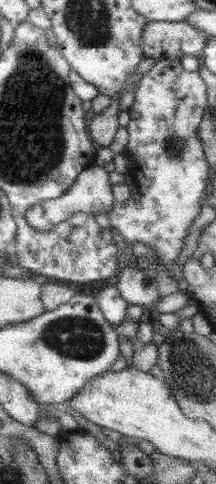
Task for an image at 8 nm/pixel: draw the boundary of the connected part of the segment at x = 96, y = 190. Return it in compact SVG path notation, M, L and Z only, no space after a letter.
M99 164L88 166L78 176L78 181L66 192L65 196L46 200L41 204L32 206L25 214L27 225L35 231L51 231L51 229L57 227L57 224L69 220L77 212L89 212L94 215L109 212L117 206L111 185L109 172L104 166Z

